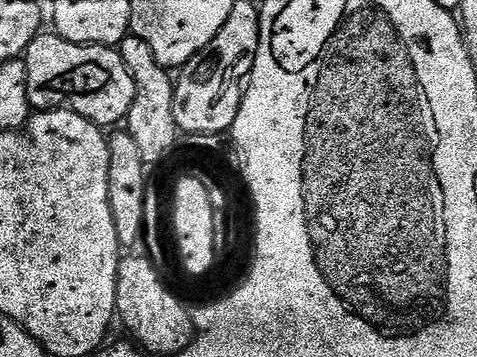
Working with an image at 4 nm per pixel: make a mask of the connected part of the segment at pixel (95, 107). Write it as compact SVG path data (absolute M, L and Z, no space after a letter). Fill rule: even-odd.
M41 33L23 56L28 92L36 111L73 111L101 129L123 124L134 105L136 86L119 50L71 43L55 33Z

